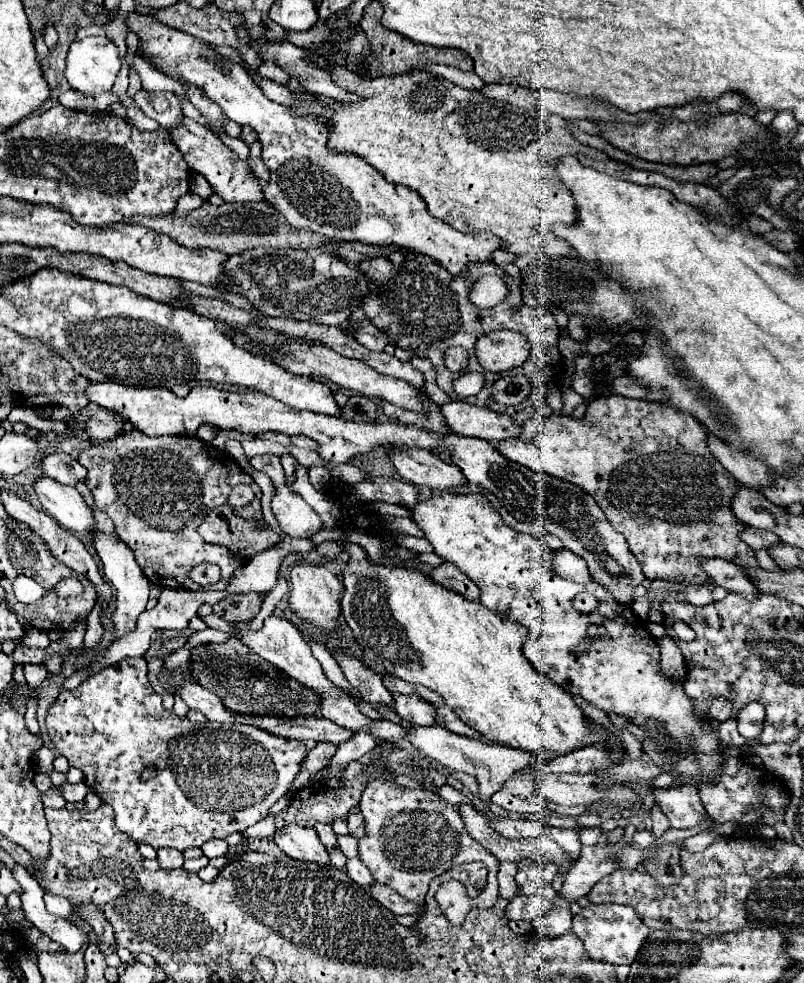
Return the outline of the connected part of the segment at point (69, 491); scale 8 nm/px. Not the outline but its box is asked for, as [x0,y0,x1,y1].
[32,476,96,534]

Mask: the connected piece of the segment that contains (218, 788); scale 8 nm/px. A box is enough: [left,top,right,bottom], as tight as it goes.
[46,658,308,852]

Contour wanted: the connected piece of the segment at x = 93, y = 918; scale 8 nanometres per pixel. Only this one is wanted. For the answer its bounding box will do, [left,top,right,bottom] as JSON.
[76,904,114,956]

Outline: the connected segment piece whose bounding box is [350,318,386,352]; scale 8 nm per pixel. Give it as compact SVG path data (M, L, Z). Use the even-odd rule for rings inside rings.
M366 318L360 320L358 324L360 324L360 330L358 330L358 332L352 332L350 336L358 338L358 342L360 342L362 346L380 352L380 350L386 346L386 334L380 332L380 330L376 330Z

